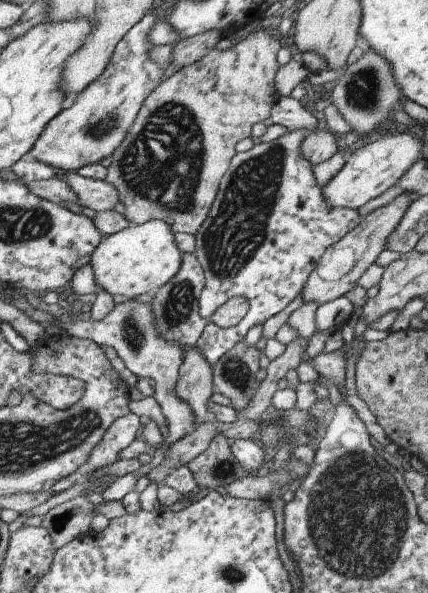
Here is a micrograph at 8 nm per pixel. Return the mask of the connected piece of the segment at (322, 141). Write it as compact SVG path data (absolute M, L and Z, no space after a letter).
M322 127L308 133L302 140L301 154L314 167L330 159L341 147L342 143L336 142L335 137Z

